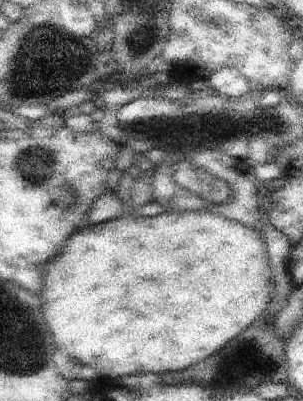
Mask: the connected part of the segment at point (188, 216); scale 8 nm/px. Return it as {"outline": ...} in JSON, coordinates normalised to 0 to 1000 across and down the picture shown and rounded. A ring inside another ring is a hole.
{"outline":[[[422,519],[413,531],[380,546],[294,561],[267,576],[241,579],[218,608],[178,636],[155,661],[142,726],[135,726],[135,766],[155,815],[175,830],[175,850],[188,873],[215,878],[228,890],[297,910],[320,925],[327,940],[389,943],[462,930],[541,933],[604,925],[617,915],[677,900],[710,875],[809,825],[845,796],[875,783],[911,726],[904,686],[891,668],[891,641],[865,589],[861,569],[825,569],[795,561],[733,536],[686,526],[564,526],[521,539],[462,539]]]}

